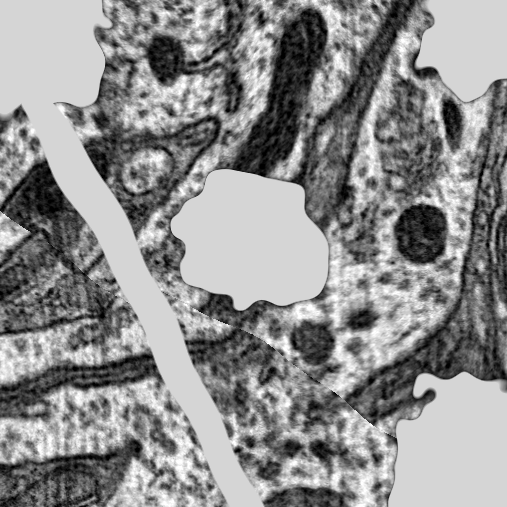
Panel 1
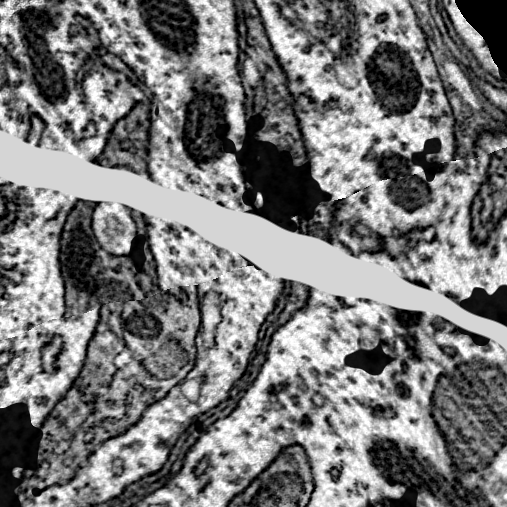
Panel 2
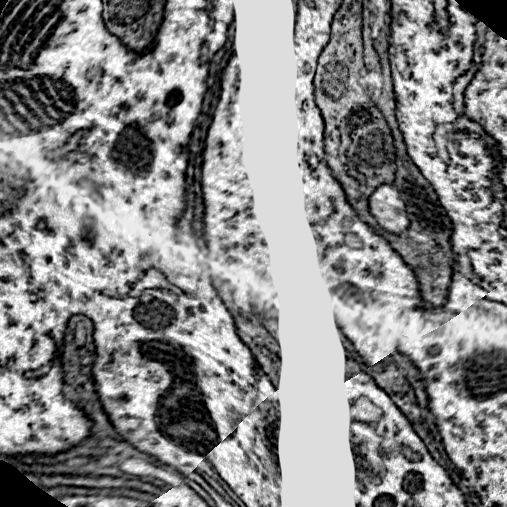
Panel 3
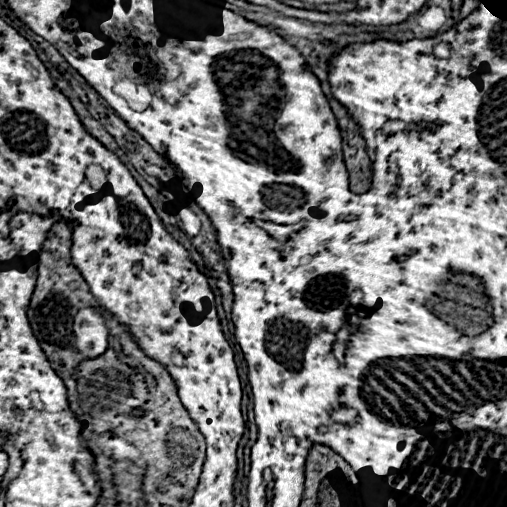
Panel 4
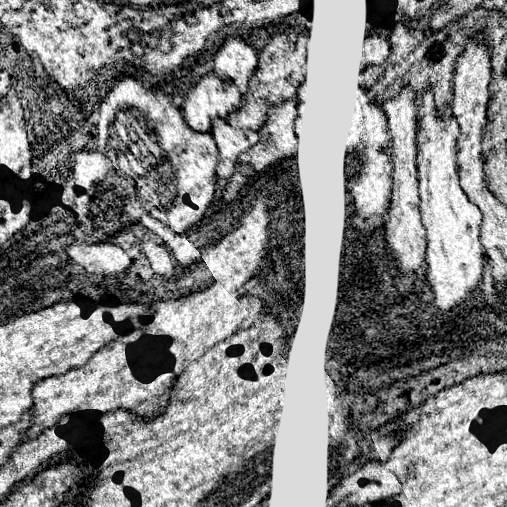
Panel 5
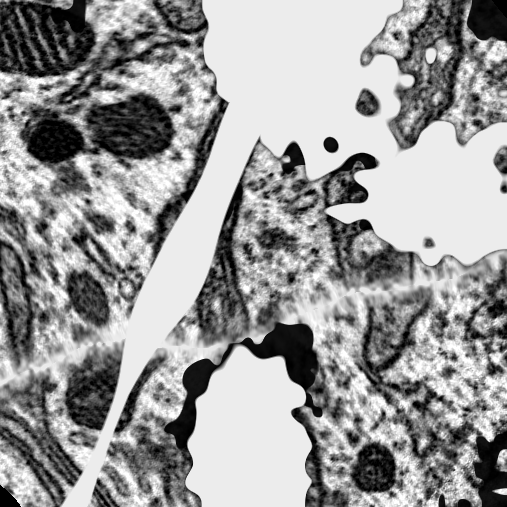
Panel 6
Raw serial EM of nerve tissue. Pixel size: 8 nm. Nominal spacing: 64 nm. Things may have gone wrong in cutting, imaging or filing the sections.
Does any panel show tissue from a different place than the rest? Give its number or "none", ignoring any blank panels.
5

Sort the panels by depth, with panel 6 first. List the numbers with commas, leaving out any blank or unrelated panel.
6, 4, 3, 2, 1

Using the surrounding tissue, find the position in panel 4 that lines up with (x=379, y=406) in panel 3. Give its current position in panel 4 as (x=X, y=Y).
(x=121, y=98)

